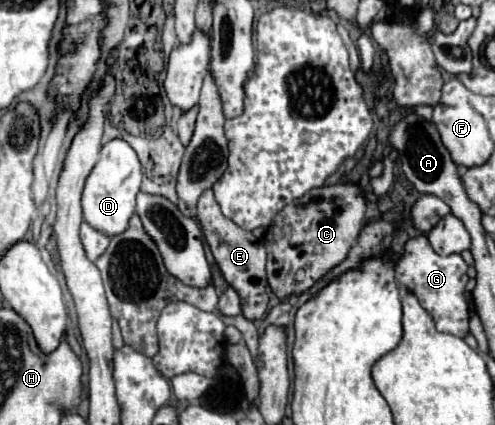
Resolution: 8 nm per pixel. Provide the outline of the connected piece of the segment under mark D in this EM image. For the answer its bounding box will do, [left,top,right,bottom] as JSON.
[83,139,141,237]

